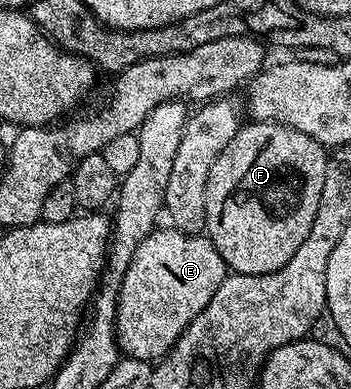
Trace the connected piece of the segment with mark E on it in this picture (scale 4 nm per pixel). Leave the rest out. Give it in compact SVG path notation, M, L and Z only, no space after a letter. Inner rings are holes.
M156 227L136 247L136 255L132 255L132 263L128 263L128 271L124 275L124 283L118 296L118 314L114 320L114 331L118 335L118 348L125 356L135 357L141 361L157 362L166 356L180 339L180 335L208 307L208 299L216 295L216 287L228 275L224 259L220 259L220 251L205 235L181 233L173 227Z

